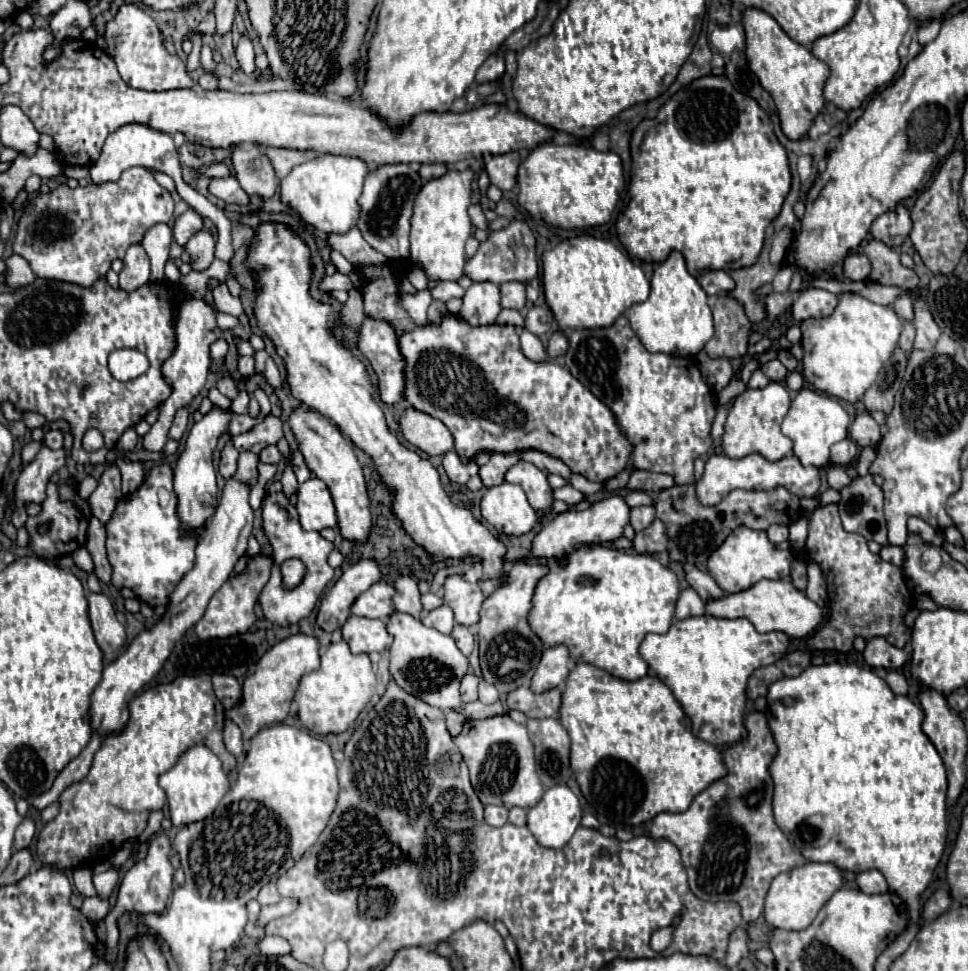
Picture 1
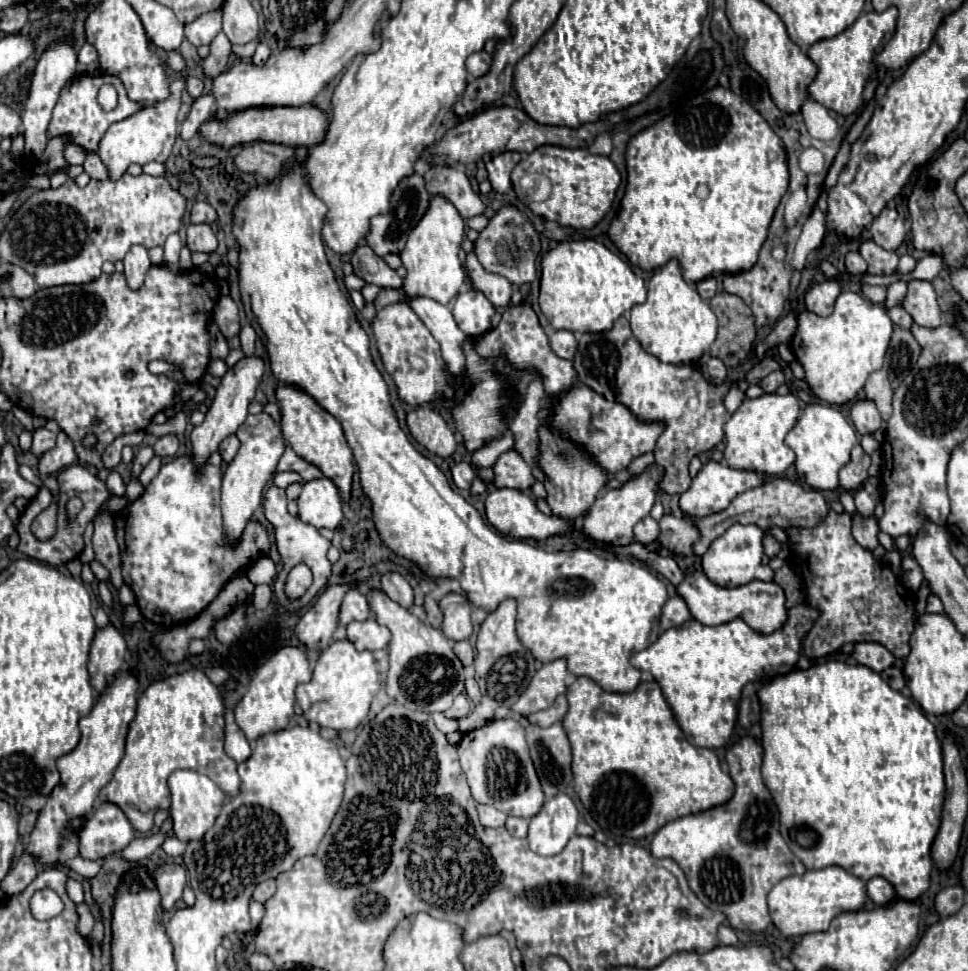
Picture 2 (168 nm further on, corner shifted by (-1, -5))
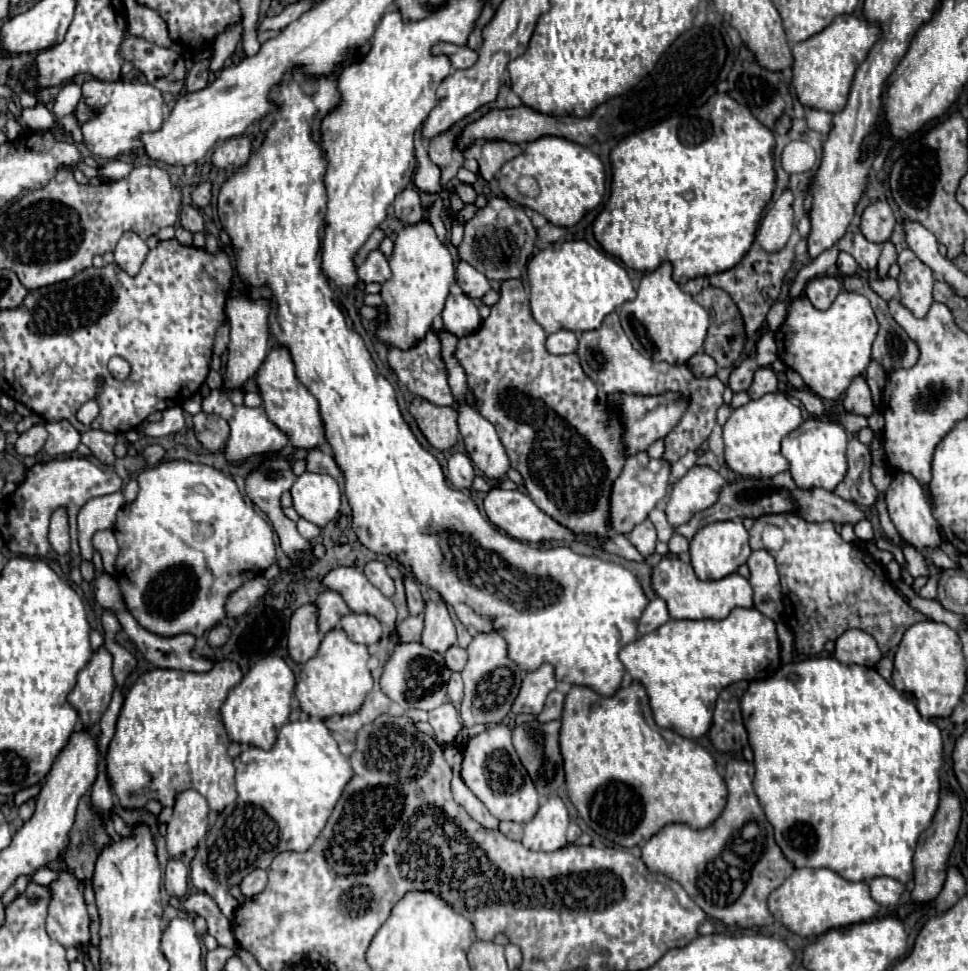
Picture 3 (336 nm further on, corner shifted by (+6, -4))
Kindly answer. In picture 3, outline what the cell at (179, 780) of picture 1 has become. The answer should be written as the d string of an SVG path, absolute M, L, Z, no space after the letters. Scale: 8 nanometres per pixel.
M186 789L178 793L166 833L166 847L170 855L182 855L184 851L194 849L206 837L208 813L210 807L198 791Z

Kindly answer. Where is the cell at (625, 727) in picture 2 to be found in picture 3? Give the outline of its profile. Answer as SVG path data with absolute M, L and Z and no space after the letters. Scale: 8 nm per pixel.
M632 681L630 687L622 687L618 689L612 697L602 697L596 691L592 691L590 687L580 687L574 685L570 689L570 693L566 695L564 701L564 713L562 713L562 727L560 727L560 751L564 757L564 773L566 773L566 787L568 787L568 797L574 803L574 807L578 809L580 817L586 821L586 825L596 831L600 837L606 837L608 841L620 845L620 847L634 847L640 845L644 841L648 841L654 833L658 833L666 823L686 823L690 827L708 827L714 819L718 819L718 815L722 813L724 805L726 805L726 783L724 779L718 775L716 771L716 763L711 753L699 743L694 743L692 739L684 739L678 733L670 731L670 729L662 729L656 725L652 709L648 705L648 693L644 689L642 683Z

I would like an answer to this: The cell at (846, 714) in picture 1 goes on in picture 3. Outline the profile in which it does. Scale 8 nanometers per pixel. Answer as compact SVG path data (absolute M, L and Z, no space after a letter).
M816 657L806 661L791 662L782 665L774 677L764 681L752 681L746 693L742 695L742 719L748 729L750 747L754 751L754 791L758 801L762 803L766 817L774 827L774 837L782 853L794 867L830 867L846 881L870 881L874 877L892 877L900 883L910 883L914 879L914 849L920 833L930 825L932 815L938 807L938 791L940 791L940 777L938 771L942 767L942 737L940 729L924 721L916 711L914 699L910 695L896 691L876 669L862 667L862 665L844 665L838 663L834 657Z

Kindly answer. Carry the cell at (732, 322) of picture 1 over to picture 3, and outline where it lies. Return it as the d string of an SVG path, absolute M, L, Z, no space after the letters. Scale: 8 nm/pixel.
M706 287L696 295L696 301L710 313L710 329L704 341L704 351L722 369L734 367L744 351L744 323L736 303L726 291Z

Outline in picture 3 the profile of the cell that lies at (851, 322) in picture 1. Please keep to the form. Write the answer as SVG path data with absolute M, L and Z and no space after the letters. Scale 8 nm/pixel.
M842 291L836 297L836 301L830 305L830 309L826 309L826 311L818 311L818 309L812 307L812 303L806 297L798 297L788 307L786 321L776 331L778 357L790 369L798 371L802 381L818 397L822 397L822 399L838 399L848 389L852 379L864 375L864 371L868 369L868 365L870 365L870 349L872 349L872 343L876 339L876 333L878 333L878 321L876 321L874 309L870 307L870 301L864 295L860 295L860 293Z

